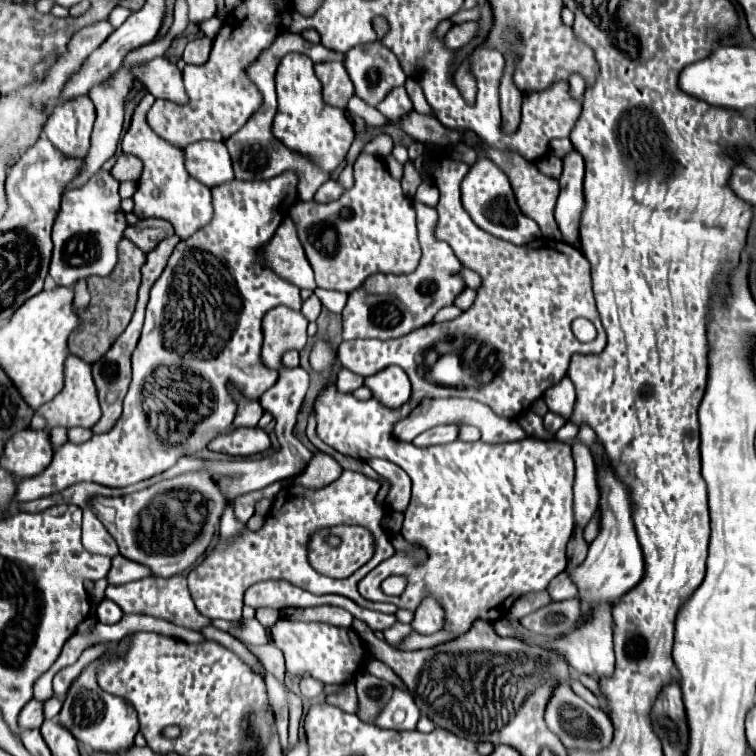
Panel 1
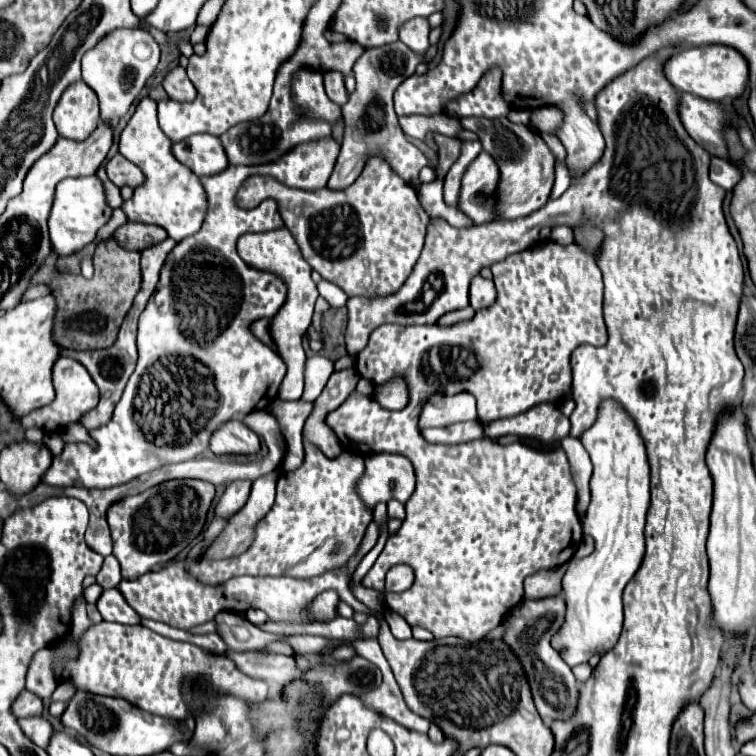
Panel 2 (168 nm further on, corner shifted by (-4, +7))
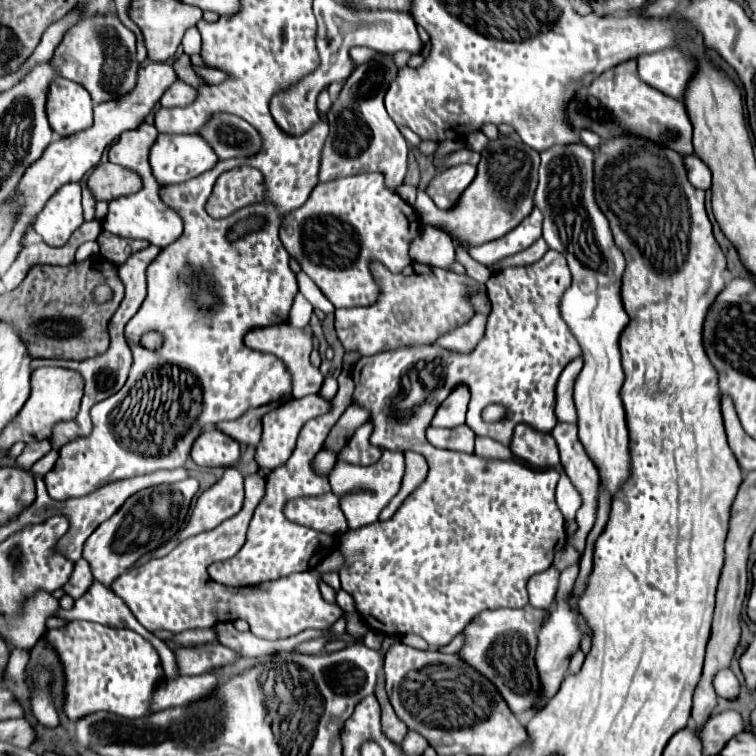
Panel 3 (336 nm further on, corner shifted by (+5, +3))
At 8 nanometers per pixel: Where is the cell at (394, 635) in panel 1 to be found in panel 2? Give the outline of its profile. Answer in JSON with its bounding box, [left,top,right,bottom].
[360,617,380,637]

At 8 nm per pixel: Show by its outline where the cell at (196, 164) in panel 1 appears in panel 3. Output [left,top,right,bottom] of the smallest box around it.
[149,133,217,185]

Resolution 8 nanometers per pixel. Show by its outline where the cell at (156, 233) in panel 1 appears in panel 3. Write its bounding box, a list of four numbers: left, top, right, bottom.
[97,231,149,265]

